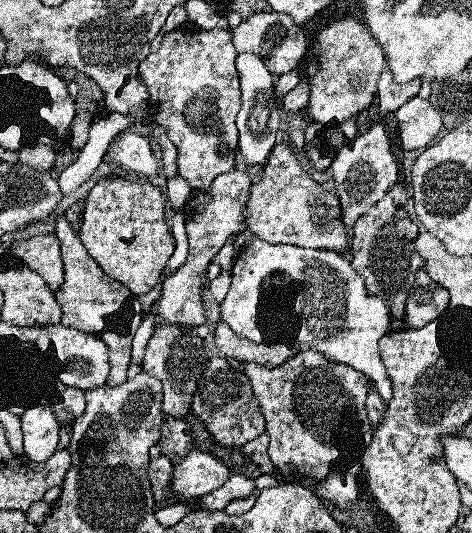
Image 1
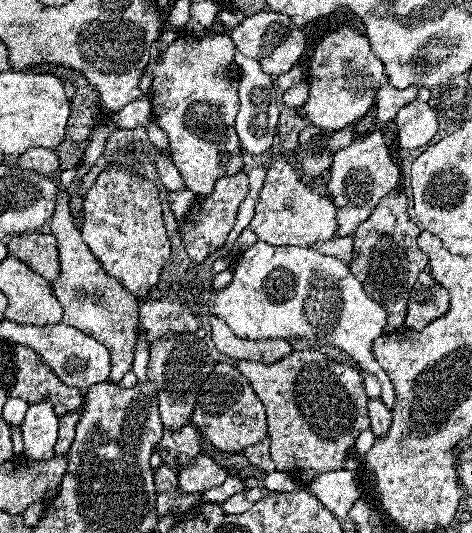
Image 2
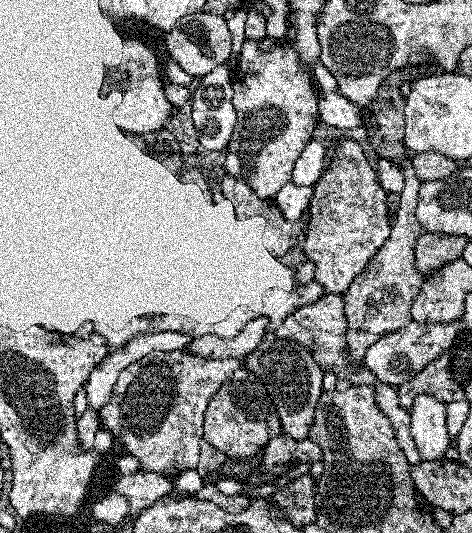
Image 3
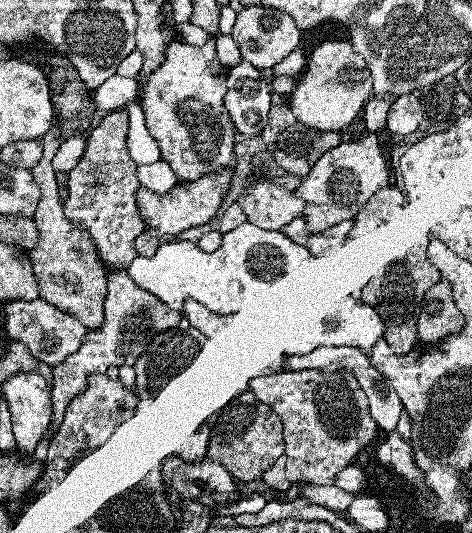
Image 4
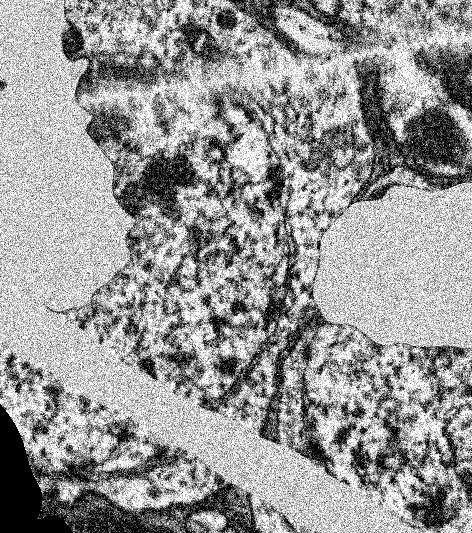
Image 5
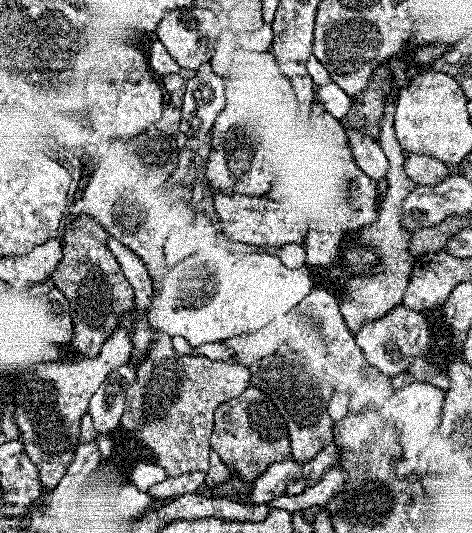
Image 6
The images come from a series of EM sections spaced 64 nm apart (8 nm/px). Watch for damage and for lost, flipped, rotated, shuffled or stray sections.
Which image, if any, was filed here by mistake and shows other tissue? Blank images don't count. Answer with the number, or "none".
5

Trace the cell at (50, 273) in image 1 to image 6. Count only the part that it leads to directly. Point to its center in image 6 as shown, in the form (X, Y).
(433, 240)

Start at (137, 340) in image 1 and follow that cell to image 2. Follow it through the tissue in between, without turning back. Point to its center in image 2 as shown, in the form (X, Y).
(140, 361)

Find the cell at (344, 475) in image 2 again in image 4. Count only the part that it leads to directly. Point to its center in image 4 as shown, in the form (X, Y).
(330, 497)

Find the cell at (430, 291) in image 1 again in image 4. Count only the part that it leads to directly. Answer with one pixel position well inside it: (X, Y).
(438, 319)

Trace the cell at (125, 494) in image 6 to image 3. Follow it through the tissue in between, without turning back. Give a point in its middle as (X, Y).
(114, 507)

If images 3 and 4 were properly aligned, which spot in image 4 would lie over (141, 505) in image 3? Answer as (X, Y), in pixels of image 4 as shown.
(342, 518)

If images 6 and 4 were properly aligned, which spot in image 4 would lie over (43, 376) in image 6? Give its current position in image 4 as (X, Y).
(447, 377)

